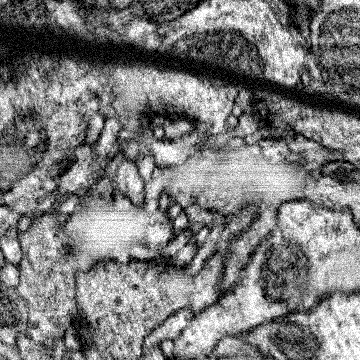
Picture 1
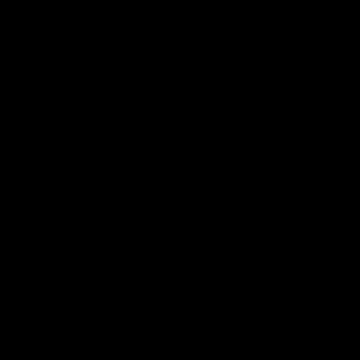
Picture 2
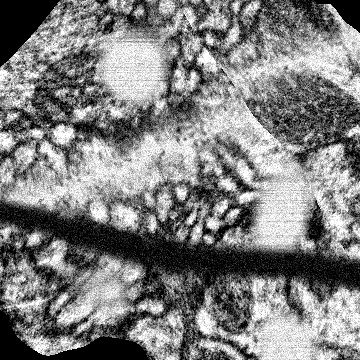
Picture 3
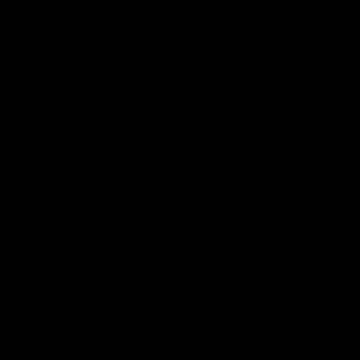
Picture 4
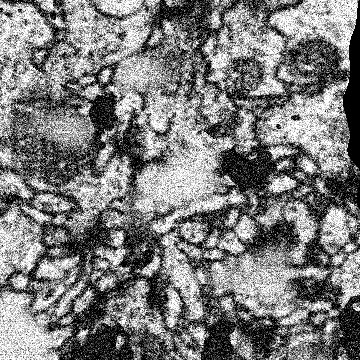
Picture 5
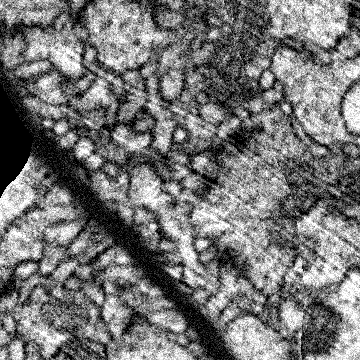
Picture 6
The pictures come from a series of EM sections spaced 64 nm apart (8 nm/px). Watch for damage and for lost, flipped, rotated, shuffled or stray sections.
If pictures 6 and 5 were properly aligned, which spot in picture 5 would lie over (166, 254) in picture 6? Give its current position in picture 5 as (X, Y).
(214, 218)

